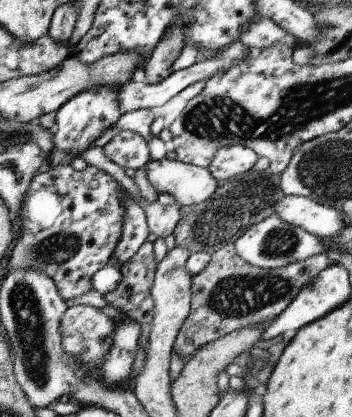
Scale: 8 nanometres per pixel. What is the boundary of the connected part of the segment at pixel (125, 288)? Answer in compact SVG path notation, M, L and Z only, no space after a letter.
M145 241L141 248L134 254L134 257L121 267L121 280L115 290L105 295L105 302L108 306L113 306L136 320L142 328L140 342L145 350L148 345L148 336L150 335L150 324L153 320L154 300L151 296L151 287L154 283L154 272L156 271L156 262L154 259L154 246L150 241Z

